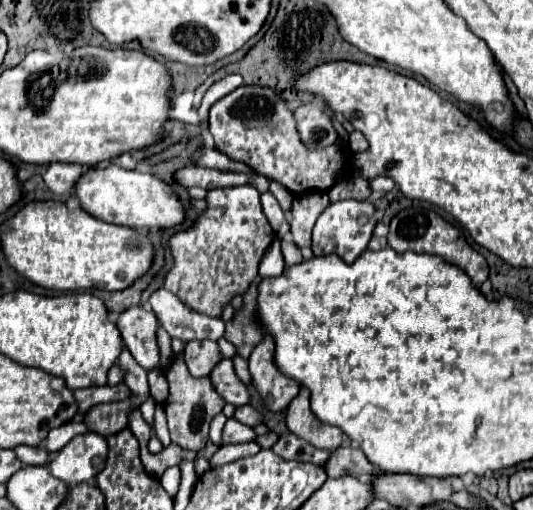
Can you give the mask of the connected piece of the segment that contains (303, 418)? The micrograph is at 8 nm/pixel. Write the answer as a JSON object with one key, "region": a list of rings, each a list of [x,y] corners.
{"region":[[[300,389],[300,393],[292,399],[286,409],[286,427],[296,437],[308,441],[318,449],[338,449],[342,445],[342,431],[332,425],[320,423],[310,411],[310,393],[308,389]]]}

